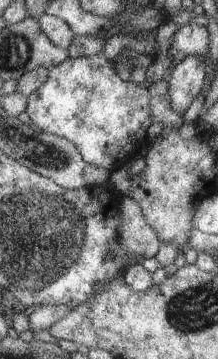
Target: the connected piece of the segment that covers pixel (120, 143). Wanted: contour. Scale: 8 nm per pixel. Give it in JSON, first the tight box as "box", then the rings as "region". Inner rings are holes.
{"box":[23,52,152,172],"region":[[[100,52],[93,57],[68,57],[64,62],[49,69],[46,82],[28,97],[23,118],[36,125],[41,131],[65,138],[76,146],[88,164],[95,164],[110,172],[130,164],[150,142],[147,130],[152,123],[149,113],[149,90],[140,84],[123,81],[108,60]]]}

